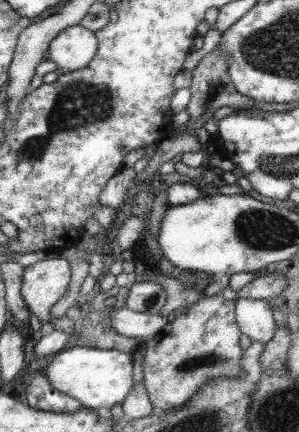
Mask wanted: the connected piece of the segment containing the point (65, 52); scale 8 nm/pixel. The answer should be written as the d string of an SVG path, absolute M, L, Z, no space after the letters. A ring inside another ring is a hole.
M82 24L72 25L49 44L49 59L64 71L87 68L98 53L98 36Z

